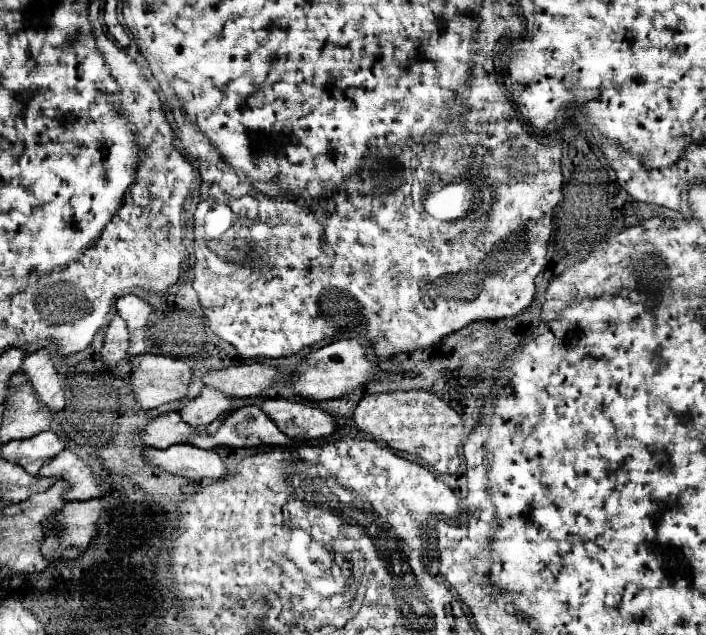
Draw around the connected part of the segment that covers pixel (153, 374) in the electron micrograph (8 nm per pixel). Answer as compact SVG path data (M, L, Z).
M140 354L132 358L132 374L128 380L128 388L136 390L136 402L140 408L158 408L166 402L184 400L188 392L188 384L192 378L190 366L184 360L174 360L166 356L154 356L154 354Z

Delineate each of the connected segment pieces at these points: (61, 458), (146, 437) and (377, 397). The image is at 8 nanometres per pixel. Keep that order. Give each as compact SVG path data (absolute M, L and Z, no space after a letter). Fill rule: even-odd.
M64 450L50 462L46 462L38 470L40 478L56 478L64 480L68 484L68 490L64 492L64 500L92 500L100 498L104 490L96 486L96 478L88 466L82 464L78 456Z
M164 412L156 416L142 432L140 438L146 446L152 448L170 448L172 444L186 444L190 434L194 434L196 428L184 424L184 420L176 412Z
M396 390L396 392L384 392L384 394L366 392L354 410L354 422L356 422L358 430L366 432L368 436L372 436L376 440L378 438L384 440L390 448L408 452L408 454L420 458L422 462L428 462L428 466L438 474L456 474L460 470L458 446L464 436L462 418L454 408L450 408L444 400L440 400L432 392L424 392L424 390L408 390L408 392Z

